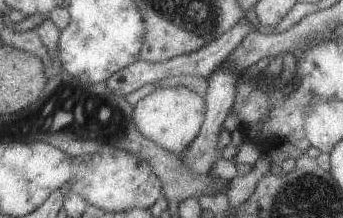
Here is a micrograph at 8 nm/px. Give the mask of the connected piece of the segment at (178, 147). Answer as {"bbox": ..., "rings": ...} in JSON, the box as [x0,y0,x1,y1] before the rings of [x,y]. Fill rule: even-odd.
{"bbox":[135,84,204,155],"rings":[[[181,84],[158,88],[135,105],[135,119],[139,129],[159,147],[179,155],[199,134],[204,116],[204,99]]]}

